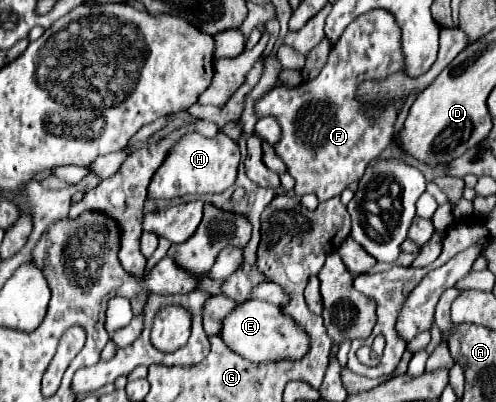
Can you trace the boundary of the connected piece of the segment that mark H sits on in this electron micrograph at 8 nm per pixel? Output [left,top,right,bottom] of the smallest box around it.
[149,133,239,199]

